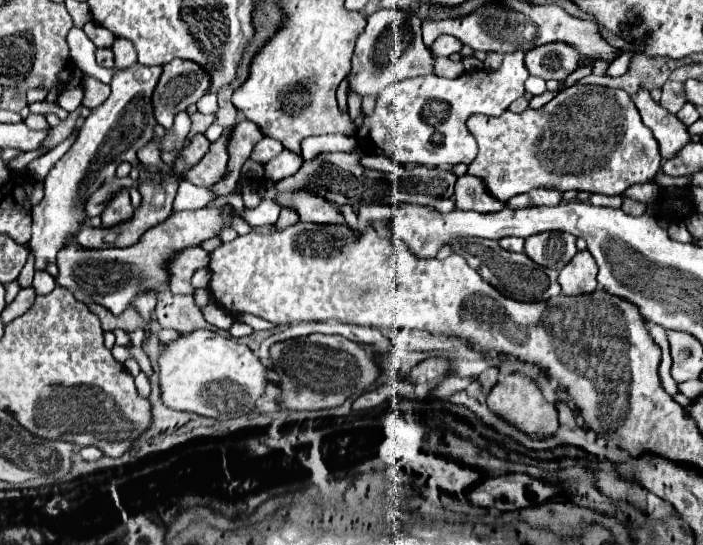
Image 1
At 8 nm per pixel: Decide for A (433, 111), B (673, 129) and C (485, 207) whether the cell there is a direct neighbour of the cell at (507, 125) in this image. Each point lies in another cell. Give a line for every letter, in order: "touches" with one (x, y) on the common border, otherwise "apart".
A: touches (473, 134)
B: touches (647, 128)
C: touches (485, 188)

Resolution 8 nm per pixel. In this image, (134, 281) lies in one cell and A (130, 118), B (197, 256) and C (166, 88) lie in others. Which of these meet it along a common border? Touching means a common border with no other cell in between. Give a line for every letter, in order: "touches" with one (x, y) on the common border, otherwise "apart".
A: touches (61, 249)
B: touches (172, 260)
C: apart

